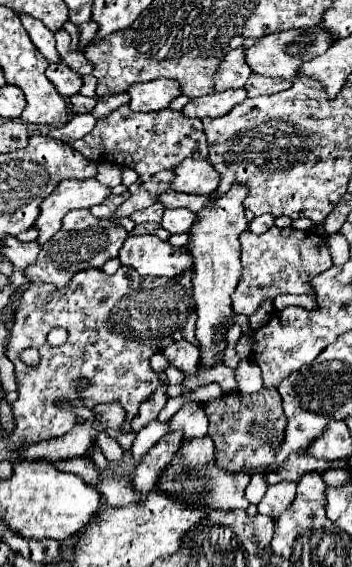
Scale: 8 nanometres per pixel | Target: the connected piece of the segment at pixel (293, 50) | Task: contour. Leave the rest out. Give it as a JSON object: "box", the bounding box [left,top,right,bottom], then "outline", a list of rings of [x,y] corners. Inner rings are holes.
{"box":[246,25,334,81],"outline":[[[316,25],[314,29],[278,31],[278,33],[262,37],[254,47],[246,49],[246,63],[260,75],[292,81],[298,77],[298,69],[302,67],[302,63],[310,61],[310,57],[322,55],[330,43],[334,43],[334,37],[330,37],[330,33],[326,33],[326,29],[322,29],[322,25]]]}

